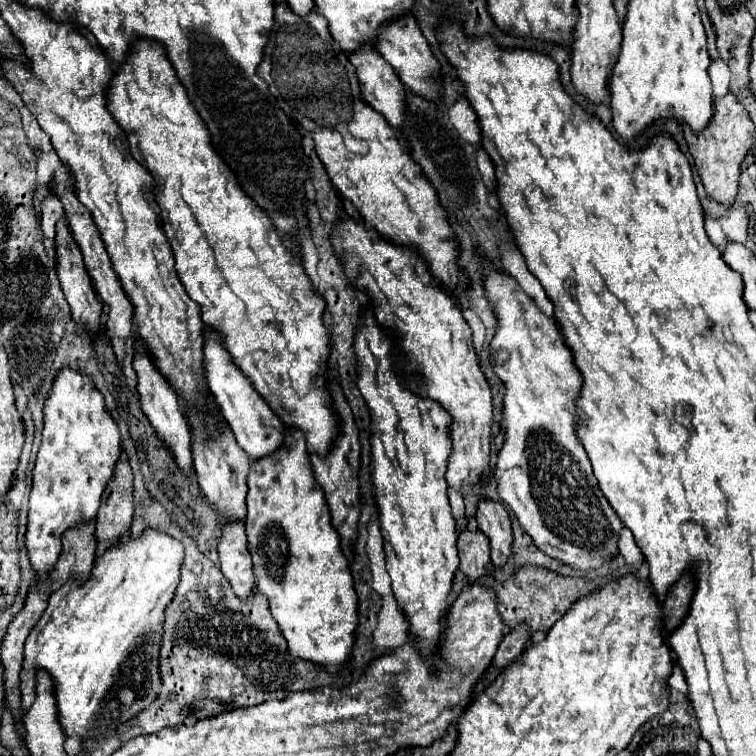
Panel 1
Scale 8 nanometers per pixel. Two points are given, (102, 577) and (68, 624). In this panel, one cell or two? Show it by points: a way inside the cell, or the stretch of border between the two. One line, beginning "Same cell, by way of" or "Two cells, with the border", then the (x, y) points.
Same cell, by way of (110, 616), (91, 623)

